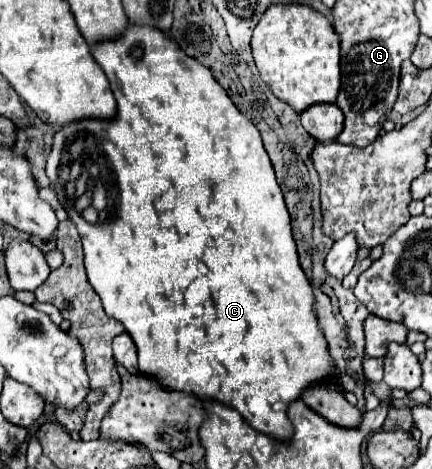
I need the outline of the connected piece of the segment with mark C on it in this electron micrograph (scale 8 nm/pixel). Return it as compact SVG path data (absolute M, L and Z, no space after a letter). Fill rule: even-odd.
M128 24L126 30L120 34L120 38L96 42L92 46L92 56L104 68L104 74L110 82L110 88L118 102L116 114L110 120L84 118L84 120L64 124L56 132L52 150L46 160L46 174L52 180L52 184L56 186L60 152L62 152L66 140L72 140L80 132L92 132L100 140L104 152L112 164L112 170L116 174L118 198L116 198L114 214L108 222L90 224L84 218L80 218L80 214L68 214L70 220L76 224L78 234L84 244L84 264L86 264L88 280L90 280L92 288L100 296L106 314L120 320L124 324L126 332L132 336L132 340L138 348L140 372L154 374L154 378L160 378L160 382L166 388L192 392L198 398L220 400L220 402L236 408L254 430L288 440L292 434L292 426L286 416L286 406L292 400L300 398L300 394L304 392L306 386L312 386L326 378L336 378L338 370L326 350L326 340L316 324L316 316L314 316L314 308L312 308L314 306L312 286L298 264L296 244L294 244L292 230L290 230L290 214L286 210L280 186L274 176L274 168L270 164L270 158L262 146L258 128L234 106L234 102L230 100L226 90L212 76L210 68L206 68L204 64L200 64L194 58L188 58L172 36L168 36L166 32L162 32L154 26Z

